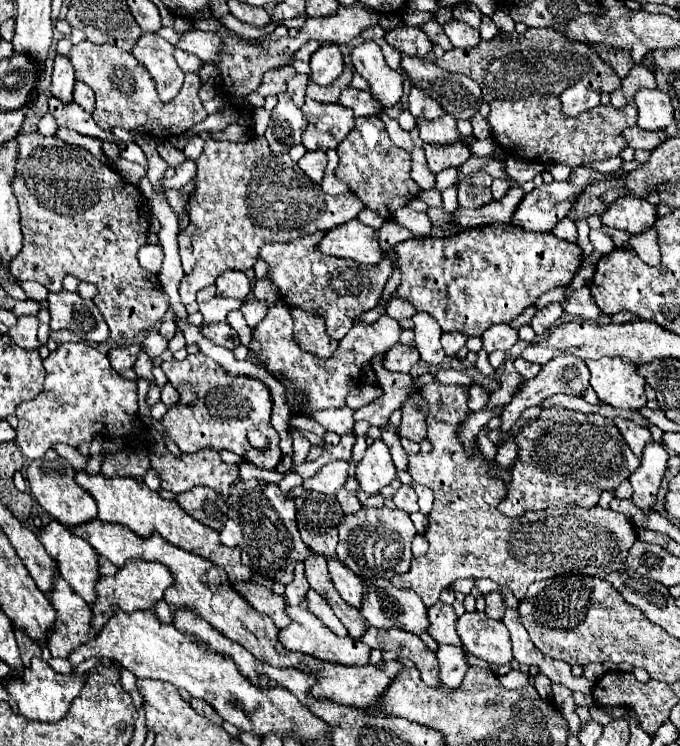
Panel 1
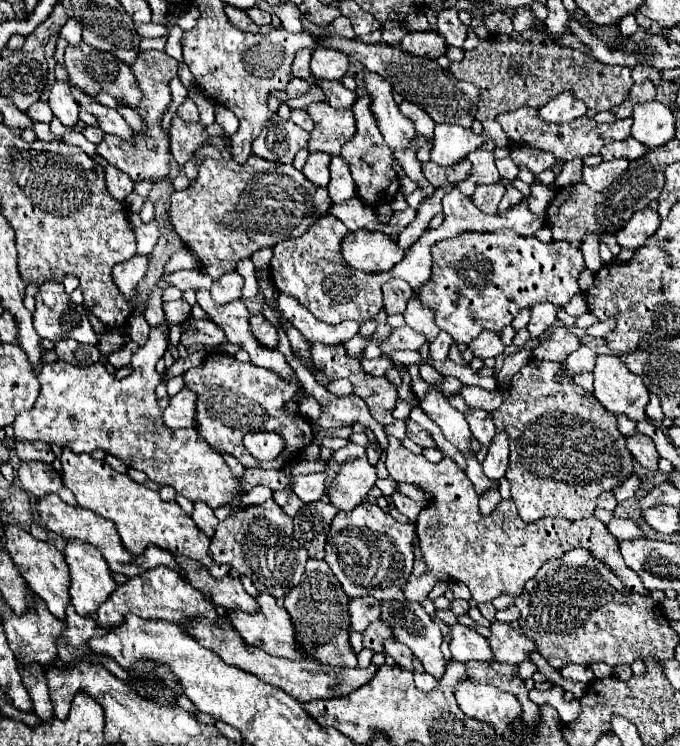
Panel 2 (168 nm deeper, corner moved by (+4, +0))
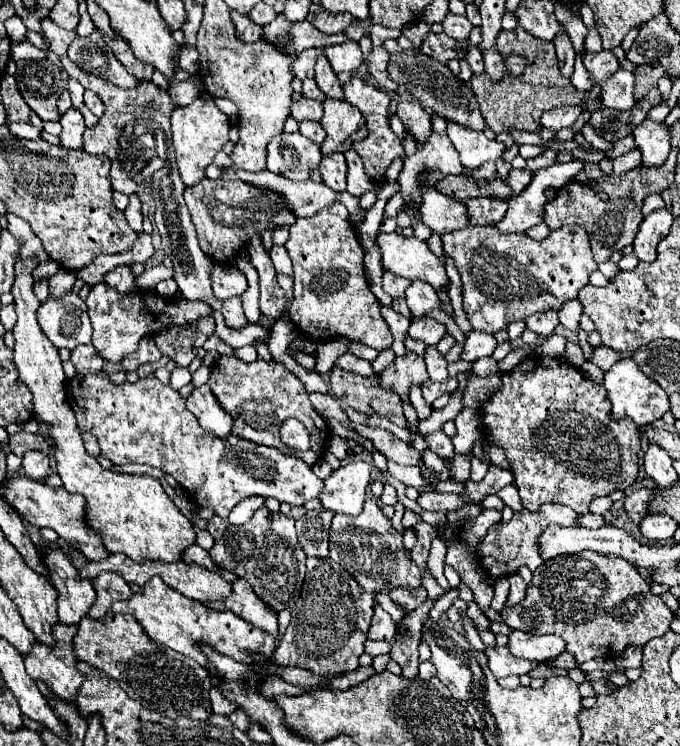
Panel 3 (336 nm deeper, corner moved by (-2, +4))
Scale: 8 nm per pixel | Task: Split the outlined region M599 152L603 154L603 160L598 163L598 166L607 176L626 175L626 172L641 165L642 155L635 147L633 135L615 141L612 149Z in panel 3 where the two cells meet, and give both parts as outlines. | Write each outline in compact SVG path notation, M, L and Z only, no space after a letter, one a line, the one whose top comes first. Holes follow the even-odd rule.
M633 135L627 136L626 138L621 138L620 140L615 141L613 143L613 148L609 150L601 150L599 151L603 154L603 157L614 159L619 156L623 156L623 154L628 154L631 150L636 149L635 147L635 138Z
M633 149L628 154L623 154L623 156L614 159L603 157L598 166L607 176L622 176L626 175L626 172L638 168L641 165L641 158L642 155L639 150Z

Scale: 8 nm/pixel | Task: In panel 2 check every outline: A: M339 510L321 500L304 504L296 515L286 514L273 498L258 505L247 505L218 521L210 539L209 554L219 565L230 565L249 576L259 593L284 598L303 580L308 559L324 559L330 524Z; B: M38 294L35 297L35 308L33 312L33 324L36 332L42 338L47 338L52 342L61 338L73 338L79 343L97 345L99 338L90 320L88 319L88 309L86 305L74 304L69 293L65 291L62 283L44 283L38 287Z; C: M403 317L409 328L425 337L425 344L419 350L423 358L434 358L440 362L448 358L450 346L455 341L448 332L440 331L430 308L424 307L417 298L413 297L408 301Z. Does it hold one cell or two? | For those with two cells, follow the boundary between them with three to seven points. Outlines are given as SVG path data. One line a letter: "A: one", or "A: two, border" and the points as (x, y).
A: two, border (293, 517), (292, 535), (307, 549), (310, 558)
B: one
C: two, border (441, 331), (428, 346), (430, 357)

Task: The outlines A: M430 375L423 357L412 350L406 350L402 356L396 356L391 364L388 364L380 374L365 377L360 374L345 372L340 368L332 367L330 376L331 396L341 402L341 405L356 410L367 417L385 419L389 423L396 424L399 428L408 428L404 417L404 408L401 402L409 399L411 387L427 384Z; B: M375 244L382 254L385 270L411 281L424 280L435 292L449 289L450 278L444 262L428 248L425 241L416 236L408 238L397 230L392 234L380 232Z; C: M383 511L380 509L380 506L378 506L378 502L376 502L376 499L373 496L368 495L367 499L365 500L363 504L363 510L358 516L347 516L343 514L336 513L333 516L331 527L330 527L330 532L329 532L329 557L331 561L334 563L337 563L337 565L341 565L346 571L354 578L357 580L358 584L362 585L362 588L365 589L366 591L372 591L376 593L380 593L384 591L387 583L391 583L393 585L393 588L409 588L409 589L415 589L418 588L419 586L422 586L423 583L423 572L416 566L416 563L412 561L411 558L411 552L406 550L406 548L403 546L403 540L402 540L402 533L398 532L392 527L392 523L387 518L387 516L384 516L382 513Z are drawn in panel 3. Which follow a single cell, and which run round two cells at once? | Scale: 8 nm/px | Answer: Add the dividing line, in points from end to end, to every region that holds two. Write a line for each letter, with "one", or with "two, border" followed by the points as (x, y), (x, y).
A: two, border (376, 375), (375, 381), (384, 390), (392, 391), (401, 401)
B: one
C: one

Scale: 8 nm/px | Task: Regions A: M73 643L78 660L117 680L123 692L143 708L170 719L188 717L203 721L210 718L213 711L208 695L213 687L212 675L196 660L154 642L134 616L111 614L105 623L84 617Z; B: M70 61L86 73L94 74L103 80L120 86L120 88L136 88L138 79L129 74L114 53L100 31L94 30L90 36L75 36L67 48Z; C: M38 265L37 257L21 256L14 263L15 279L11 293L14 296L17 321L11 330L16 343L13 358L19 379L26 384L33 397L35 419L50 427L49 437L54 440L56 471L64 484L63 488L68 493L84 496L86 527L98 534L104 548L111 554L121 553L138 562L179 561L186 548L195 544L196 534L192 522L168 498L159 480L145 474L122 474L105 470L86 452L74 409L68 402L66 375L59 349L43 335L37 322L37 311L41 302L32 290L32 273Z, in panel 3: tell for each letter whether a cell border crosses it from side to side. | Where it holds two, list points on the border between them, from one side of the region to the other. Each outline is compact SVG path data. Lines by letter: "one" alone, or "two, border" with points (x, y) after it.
A: one
B: one
C: one

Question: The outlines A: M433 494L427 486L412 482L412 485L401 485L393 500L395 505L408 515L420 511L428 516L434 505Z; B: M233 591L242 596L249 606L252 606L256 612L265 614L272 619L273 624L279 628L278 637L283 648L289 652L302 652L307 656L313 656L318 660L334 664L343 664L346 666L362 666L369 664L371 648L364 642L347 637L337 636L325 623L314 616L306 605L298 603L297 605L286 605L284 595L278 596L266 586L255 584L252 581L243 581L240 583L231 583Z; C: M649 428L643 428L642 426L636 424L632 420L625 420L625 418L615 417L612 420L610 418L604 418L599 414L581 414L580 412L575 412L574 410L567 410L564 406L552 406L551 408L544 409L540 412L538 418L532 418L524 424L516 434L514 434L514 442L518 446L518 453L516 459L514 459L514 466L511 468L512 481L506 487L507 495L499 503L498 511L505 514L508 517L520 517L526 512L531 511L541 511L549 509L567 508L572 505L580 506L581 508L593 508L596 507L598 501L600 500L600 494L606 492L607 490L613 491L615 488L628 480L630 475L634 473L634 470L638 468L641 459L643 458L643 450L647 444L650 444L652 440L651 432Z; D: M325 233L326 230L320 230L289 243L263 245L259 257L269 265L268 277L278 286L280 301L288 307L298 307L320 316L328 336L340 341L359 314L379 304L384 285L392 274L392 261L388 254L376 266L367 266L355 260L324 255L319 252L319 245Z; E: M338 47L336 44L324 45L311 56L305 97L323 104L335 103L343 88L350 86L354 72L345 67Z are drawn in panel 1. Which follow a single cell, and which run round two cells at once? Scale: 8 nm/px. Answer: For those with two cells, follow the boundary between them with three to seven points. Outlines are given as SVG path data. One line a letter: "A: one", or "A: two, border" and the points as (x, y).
A: two, border (412, 485), (417, 496), (417, 507), (419, 510)
B: two, border (286, 605), (284, 611), (288, 617), (289, 624), (279, 629)
C: two, border (613, 418), (624, 442), (640, 459)
D: one
E: two, border (345, 67), (339, 76), (327, 85), (319, 85), (309, 79)

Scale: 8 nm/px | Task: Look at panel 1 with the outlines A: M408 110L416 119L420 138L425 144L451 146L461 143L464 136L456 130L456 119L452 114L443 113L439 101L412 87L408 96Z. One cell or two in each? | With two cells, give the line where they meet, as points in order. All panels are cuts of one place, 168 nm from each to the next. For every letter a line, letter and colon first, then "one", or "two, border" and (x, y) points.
A: two, border (443, 113), (433, 119), (419, 118), (416, 121)

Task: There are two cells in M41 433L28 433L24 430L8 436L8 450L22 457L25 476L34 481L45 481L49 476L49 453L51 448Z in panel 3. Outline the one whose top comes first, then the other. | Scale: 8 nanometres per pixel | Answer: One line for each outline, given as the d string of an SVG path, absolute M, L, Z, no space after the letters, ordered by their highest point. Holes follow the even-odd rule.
M21 430L17 434L8 436L7 452L12 452L18 457L24 456L24 453L30 450L39 450L39 452L49 454L51 453L51 448L46 442L45 437L41 433L30 434Z
M30 450L25 452L22 457L22 469L26 473L25 476L34 481L45 481L49 476L49 454L39 452L39 450Z

